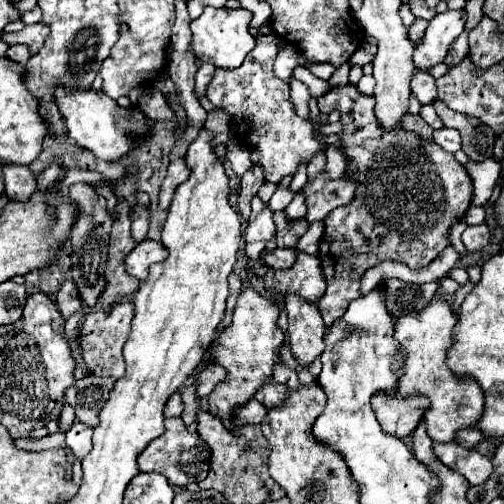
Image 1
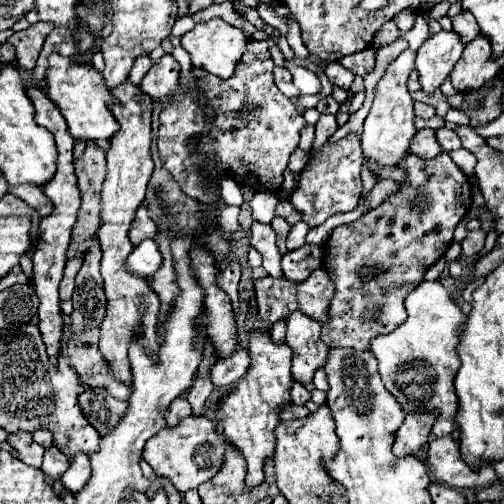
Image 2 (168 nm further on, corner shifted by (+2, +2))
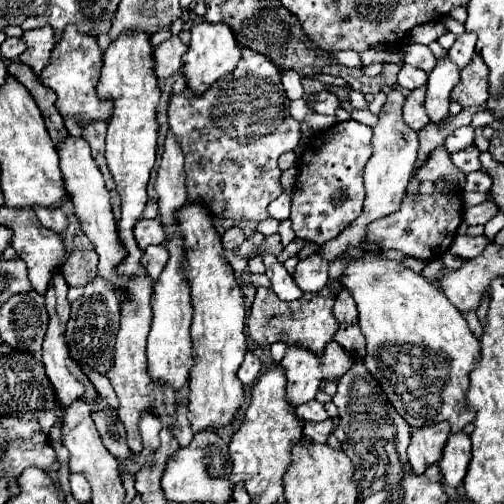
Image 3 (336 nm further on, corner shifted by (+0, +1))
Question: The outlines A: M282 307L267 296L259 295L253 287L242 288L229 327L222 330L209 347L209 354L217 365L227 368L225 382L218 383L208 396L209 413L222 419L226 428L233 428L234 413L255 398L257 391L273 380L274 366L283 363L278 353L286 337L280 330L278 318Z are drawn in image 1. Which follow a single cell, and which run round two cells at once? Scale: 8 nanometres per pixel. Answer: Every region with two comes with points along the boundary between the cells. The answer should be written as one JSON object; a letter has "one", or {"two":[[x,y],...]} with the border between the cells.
{"A":"one"}

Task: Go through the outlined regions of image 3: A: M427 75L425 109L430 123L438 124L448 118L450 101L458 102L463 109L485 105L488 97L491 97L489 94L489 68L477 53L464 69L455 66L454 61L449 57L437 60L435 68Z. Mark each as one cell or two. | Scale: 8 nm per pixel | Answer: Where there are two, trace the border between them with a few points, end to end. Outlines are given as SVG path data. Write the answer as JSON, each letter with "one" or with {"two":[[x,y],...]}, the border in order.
{"A":{"two":[[461,69],[459,81],[449,94],[451,100]]}}

